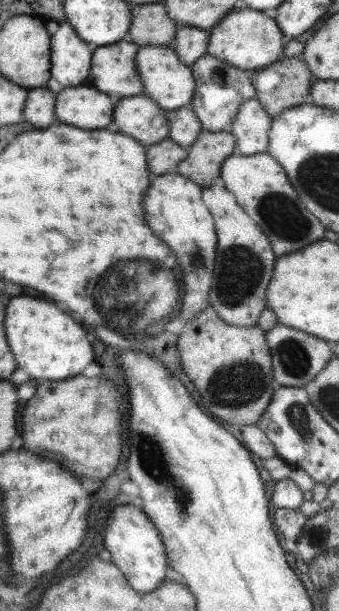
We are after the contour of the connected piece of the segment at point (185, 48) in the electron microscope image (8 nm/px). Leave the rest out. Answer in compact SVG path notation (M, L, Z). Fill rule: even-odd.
M178 25L171 47L180 63L189 66L201 55L206 54L208 30Z

